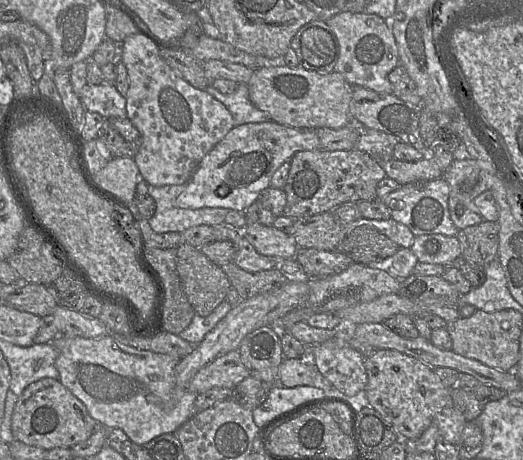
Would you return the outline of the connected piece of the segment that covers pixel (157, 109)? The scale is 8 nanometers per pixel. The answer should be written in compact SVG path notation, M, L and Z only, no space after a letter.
M139 32L123 41L122 62L128 72L129 89L126 95L127 117L138 129L142 142L134 156L140 176L150 186L186 184L203 157L234 127L228 109L205 90L197 89L179 76L160 56L159 49Z

